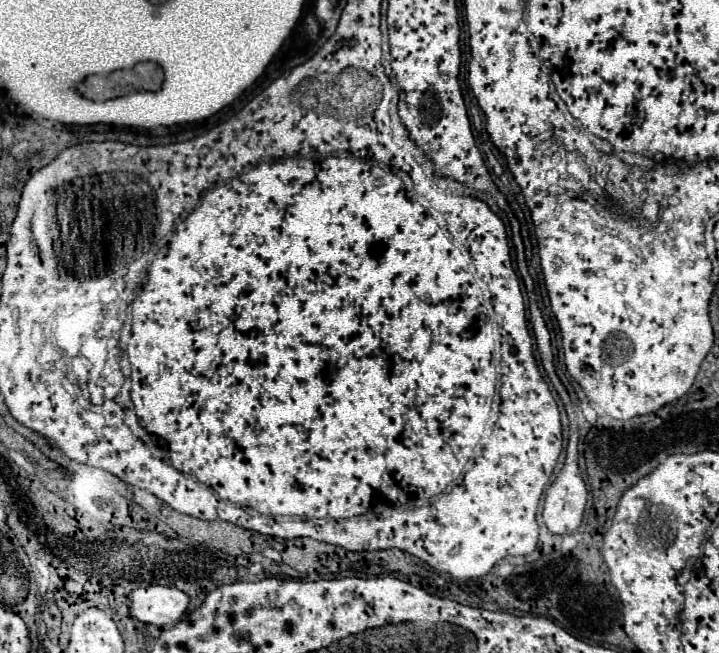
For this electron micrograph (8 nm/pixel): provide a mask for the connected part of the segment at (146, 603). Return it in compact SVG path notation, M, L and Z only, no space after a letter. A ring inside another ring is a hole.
M156 584L148 588L136 588L134 592L130 592L128 604L130 618L144 624L170 626L184 616L188 608L188 596L176 588Z

